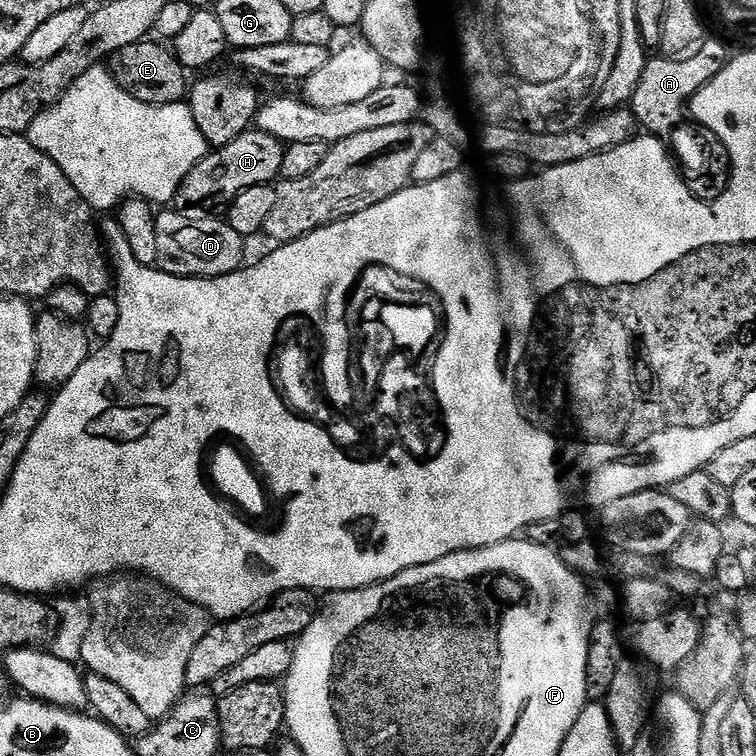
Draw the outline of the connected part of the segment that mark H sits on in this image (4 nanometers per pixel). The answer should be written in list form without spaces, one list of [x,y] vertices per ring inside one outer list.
[[[249,130],[234,142],[226,142],[226,146],[209,151],[182,178],[182,186],[178,186],[175,203],[188,210],[216,210],[216,207],[232,203],[242,190],[250,190],[250,186],[272,184],[280,176],[285,145],[275,140],[268,132]]]

